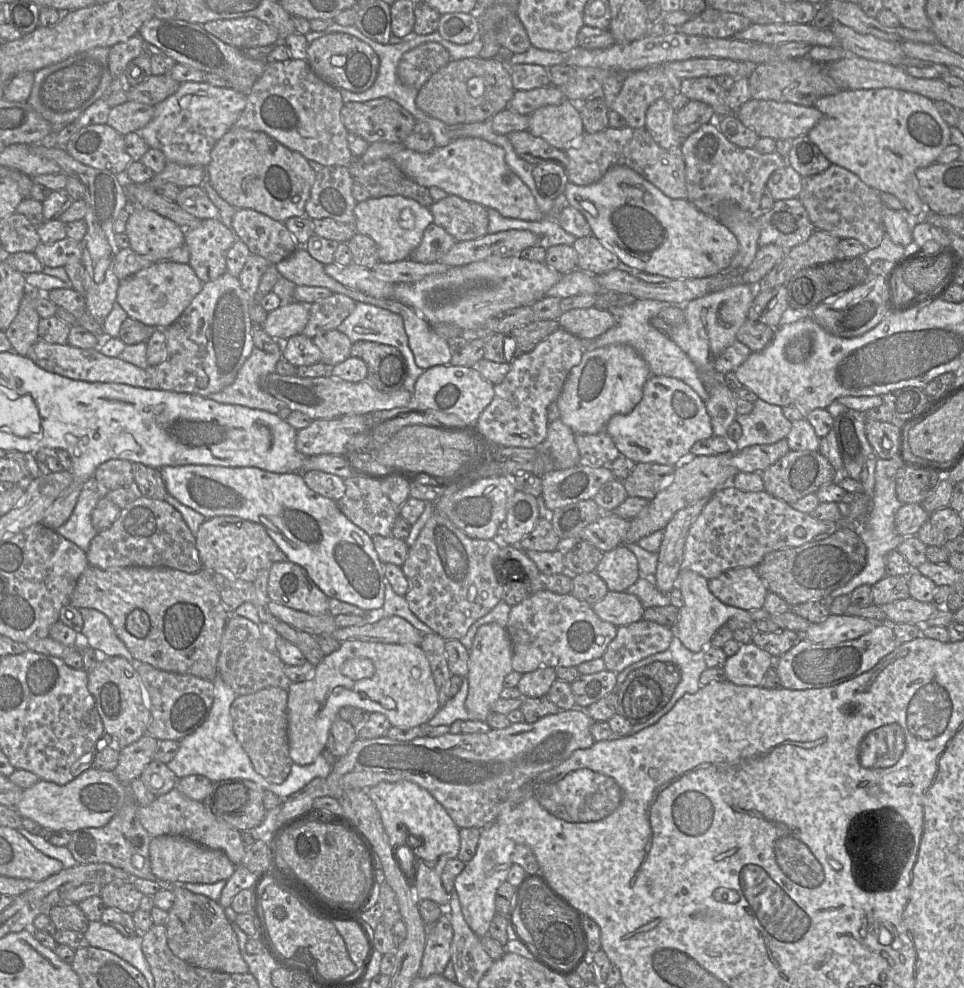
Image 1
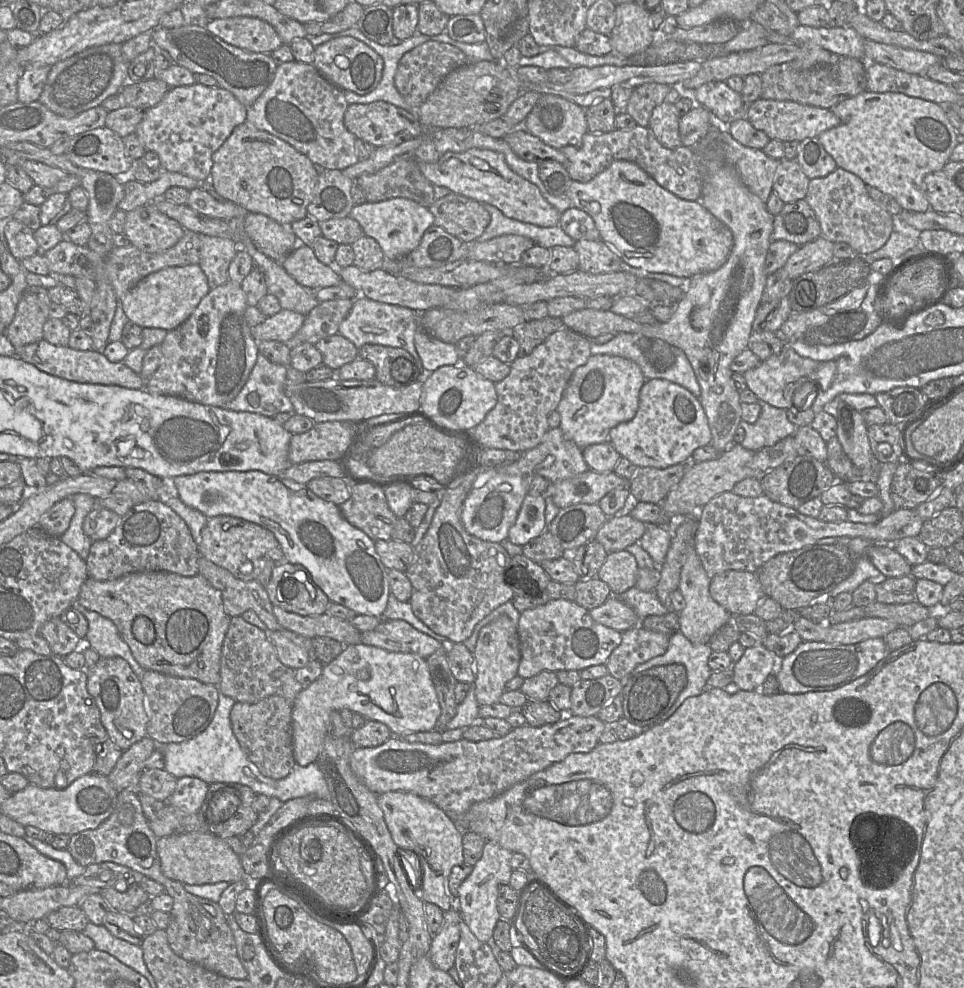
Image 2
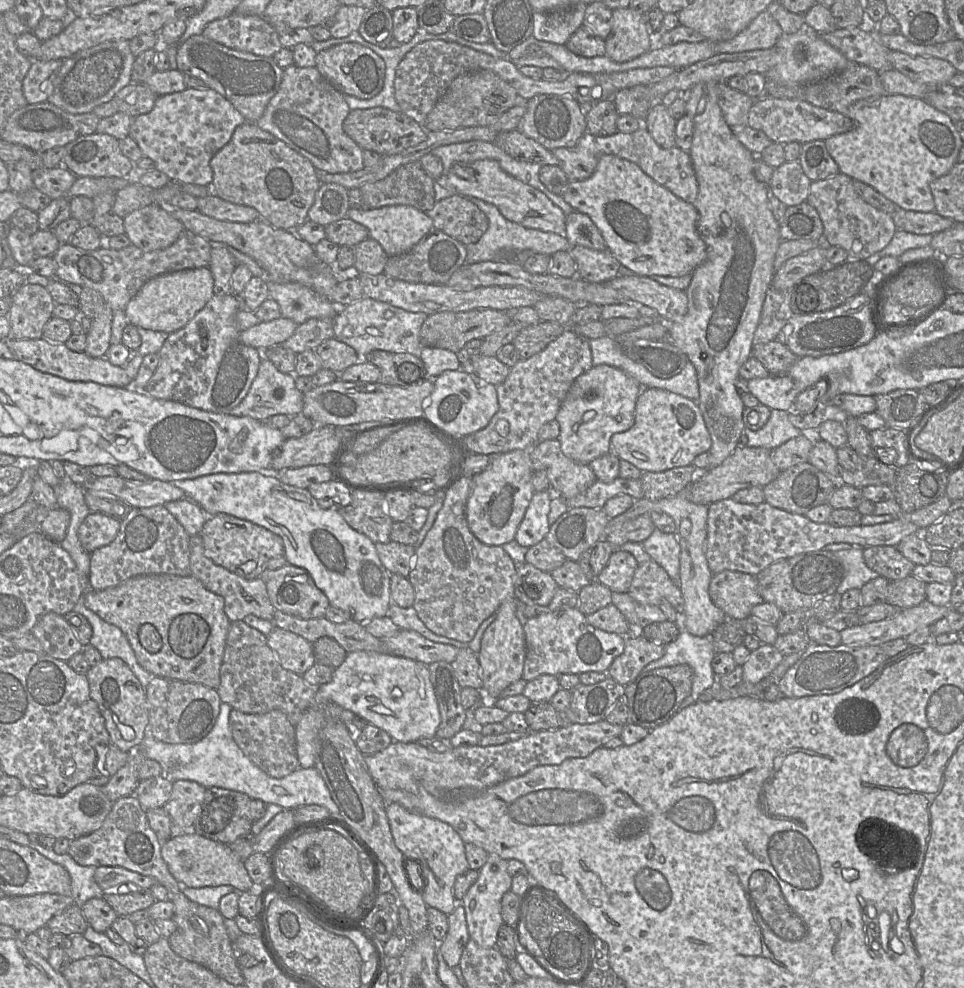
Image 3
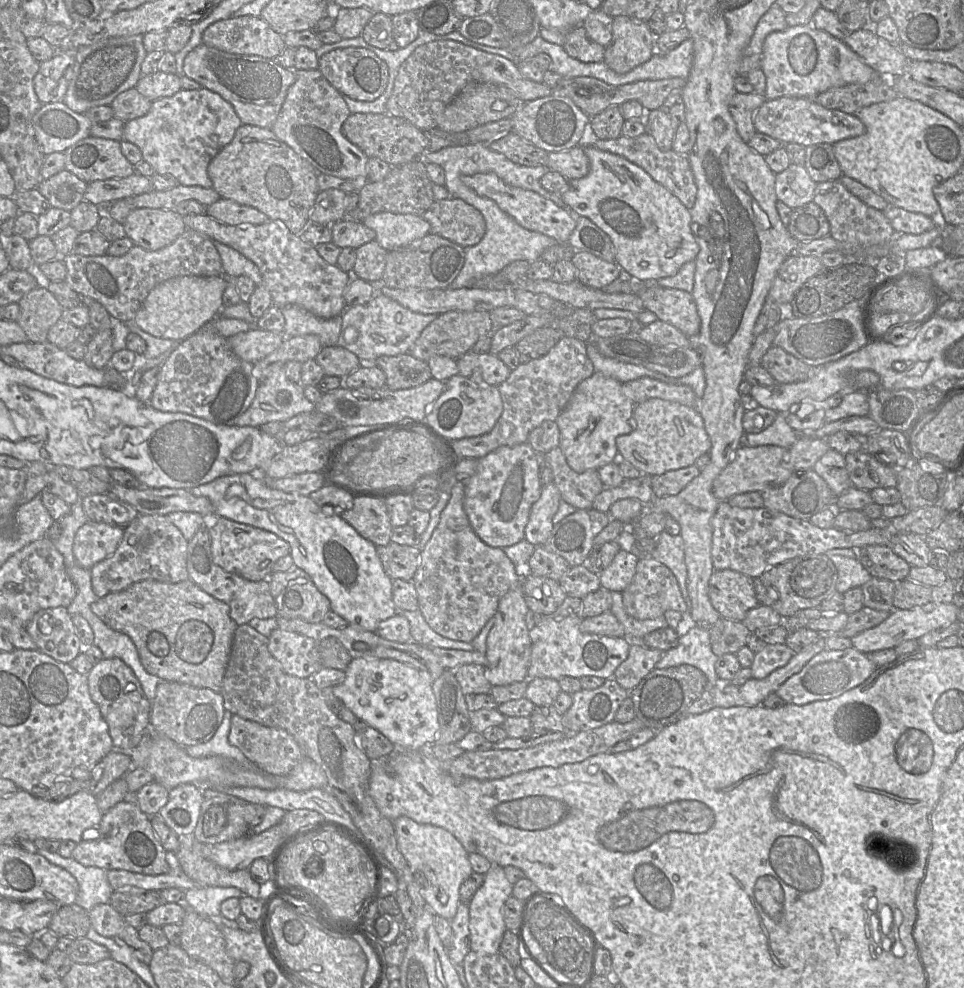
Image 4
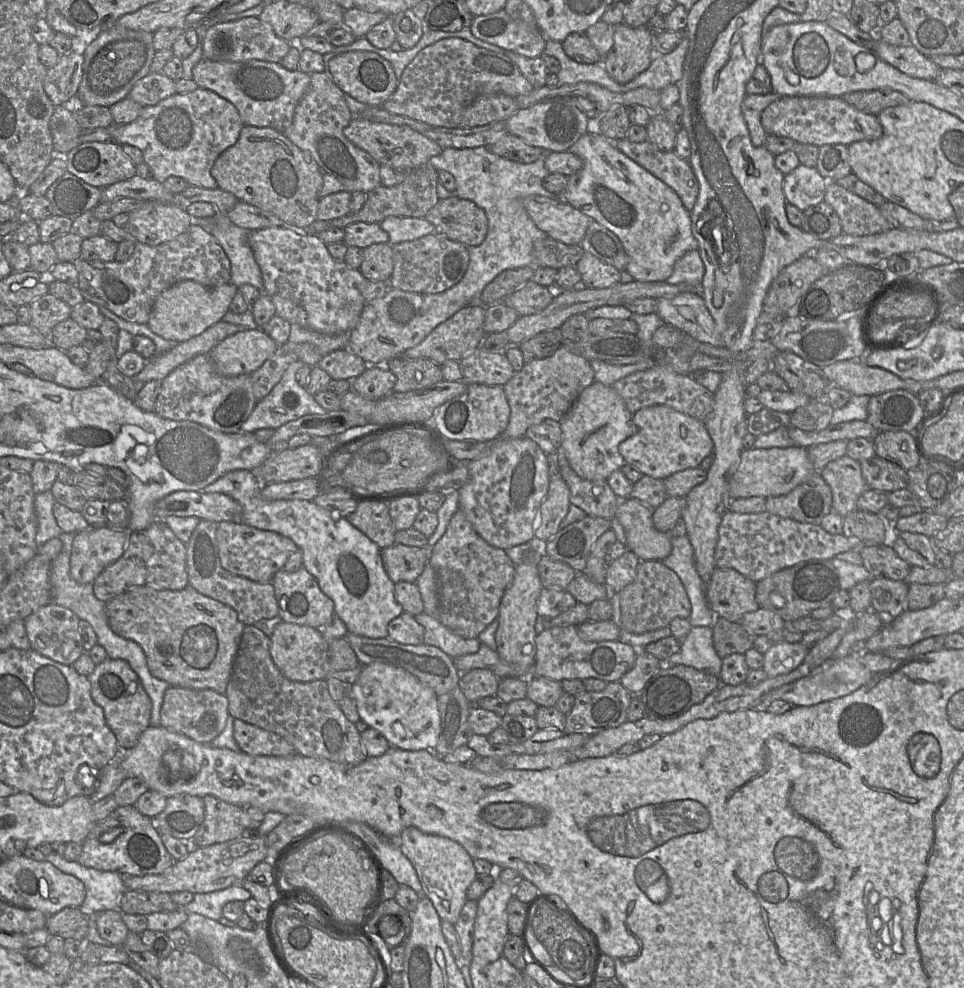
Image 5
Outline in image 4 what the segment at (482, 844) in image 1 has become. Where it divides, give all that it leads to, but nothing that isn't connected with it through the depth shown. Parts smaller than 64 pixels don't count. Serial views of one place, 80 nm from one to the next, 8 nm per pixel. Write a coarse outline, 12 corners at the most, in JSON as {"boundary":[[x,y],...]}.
{"boundary":[[493,865],[468,903],[470,950],[499,953],[513,885]]}

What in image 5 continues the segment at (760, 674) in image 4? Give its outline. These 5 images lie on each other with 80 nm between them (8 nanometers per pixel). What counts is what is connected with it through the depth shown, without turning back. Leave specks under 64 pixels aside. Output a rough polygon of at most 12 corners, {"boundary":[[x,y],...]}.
{"boundary":[[776,643],[764,654],[768,678],[796,669],[810,649]]}

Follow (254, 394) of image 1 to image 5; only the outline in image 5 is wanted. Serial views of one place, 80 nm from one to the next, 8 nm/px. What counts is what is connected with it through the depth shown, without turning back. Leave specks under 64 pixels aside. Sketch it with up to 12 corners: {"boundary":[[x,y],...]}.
{"boundary":[[292,362],[257,402],[242,432],[277,429],[327,412],[302,387]]}

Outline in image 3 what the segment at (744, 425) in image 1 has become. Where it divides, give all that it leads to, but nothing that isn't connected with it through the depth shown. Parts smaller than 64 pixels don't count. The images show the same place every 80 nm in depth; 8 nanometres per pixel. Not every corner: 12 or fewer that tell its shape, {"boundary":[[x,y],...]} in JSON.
{"boundary":[[771,409],[761,429],[745,427],[746,446],[769,450],[802,433],[788,412]]}

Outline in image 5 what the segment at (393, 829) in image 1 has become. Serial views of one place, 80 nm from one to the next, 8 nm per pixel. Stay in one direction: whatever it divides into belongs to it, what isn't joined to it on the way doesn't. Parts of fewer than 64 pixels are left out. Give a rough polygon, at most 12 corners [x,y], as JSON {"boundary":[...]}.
{"boundary":[[415,827],[398,845],[423,895],[454,925],[477,875],[454,840]]}

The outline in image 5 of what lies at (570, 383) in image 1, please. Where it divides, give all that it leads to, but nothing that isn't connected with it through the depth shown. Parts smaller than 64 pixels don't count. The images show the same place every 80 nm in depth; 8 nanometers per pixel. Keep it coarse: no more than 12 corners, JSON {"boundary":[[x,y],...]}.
{"boundary":[[595,381],[559,421],[579,477],[607,480],[637,432],[624,400]]}

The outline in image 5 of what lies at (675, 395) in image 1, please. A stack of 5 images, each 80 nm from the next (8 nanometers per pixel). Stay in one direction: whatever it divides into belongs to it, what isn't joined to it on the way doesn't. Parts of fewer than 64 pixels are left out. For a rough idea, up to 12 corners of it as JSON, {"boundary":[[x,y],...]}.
{"boundary":[[666,405],[633,414],[626,463],[663,480],[698,468],[704,422]]}

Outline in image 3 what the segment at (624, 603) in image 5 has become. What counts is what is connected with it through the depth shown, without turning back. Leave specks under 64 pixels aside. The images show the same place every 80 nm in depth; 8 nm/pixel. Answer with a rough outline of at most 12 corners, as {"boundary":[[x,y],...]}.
{"boundary":[[654,560],[638,564],[628,594],[643,605],[667,599],[677,612],[685,600]]}

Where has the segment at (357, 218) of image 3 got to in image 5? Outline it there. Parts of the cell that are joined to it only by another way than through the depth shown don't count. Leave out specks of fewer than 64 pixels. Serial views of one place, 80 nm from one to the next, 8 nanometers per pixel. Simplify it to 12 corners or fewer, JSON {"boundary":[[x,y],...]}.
{"boundary":[[389,216],[379,223],[391,245],[435,232],[425,218]]}

